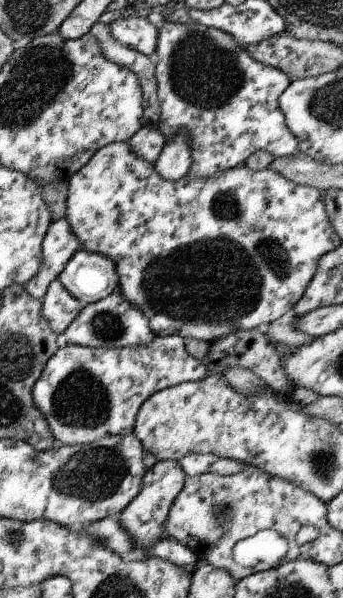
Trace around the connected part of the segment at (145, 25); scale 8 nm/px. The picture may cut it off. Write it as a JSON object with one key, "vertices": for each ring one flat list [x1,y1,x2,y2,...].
{"vertices":[[129,17,111,24,111,34,123,44,154,57,158,43,158,29,151,17]]}

